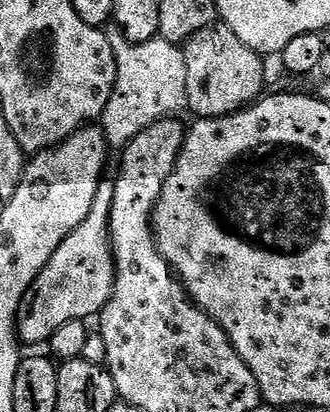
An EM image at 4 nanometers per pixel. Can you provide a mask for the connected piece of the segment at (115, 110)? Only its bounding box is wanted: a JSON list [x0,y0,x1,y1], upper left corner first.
[100,26,188,150]

